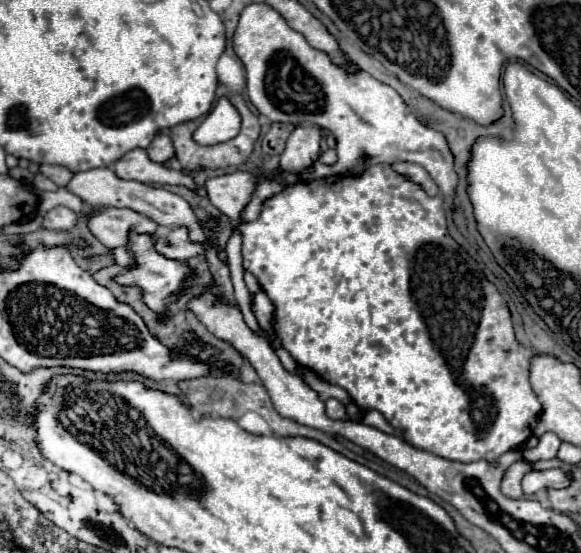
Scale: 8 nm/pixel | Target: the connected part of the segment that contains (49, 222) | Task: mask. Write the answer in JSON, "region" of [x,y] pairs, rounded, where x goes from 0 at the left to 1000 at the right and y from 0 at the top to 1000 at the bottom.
{"region":[[[98,373],[74,391],[74,412],[84,416],[122,416],[133,405],[133,387],[112,373]]]}

